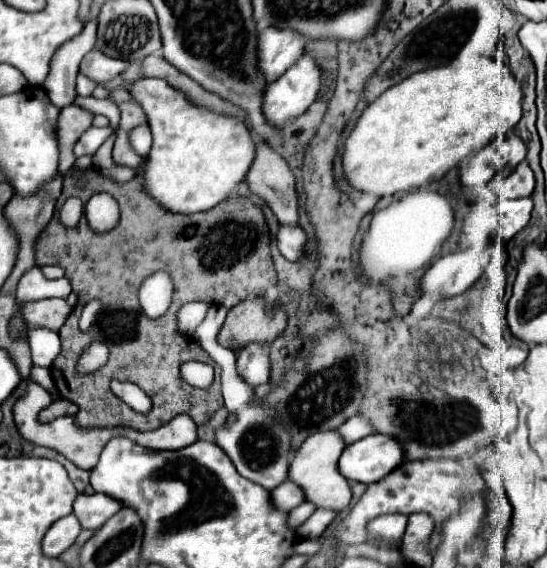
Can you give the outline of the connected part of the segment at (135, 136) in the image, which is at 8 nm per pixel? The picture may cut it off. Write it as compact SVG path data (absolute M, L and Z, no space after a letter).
M148 125L136 127L136 129L130 133L130 143L132 143L132 147L134 147L134 151L136 151L138 155L146 157L148 151L150 151L150 145L152 145L152 135L150 135Z

